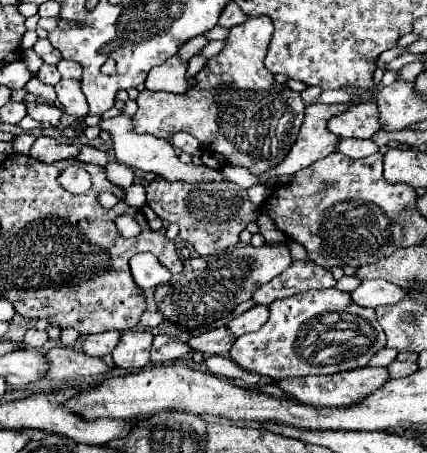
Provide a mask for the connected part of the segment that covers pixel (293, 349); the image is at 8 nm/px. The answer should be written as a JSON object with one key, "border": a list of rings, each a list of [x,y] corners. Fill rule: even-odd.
{"border":[[[325,289],[325,291],[307,291],[305,295],[293,295],[289,299],[281,299],[277,303],[269,305],[271,317],[269,323],[265,323],[259,331],[247,333],[243,337],[237,337],[237,341],[231,347],[229,359],[235,361],[239,367],[253,371],[257,375],[267,375],[271,379],[285,379],[285,377],[307,377],[307,375],[333,375],[341,371],[351,371],[365,367],[369,359],[385,347],[383,337],[361,337],[351,339],[349,351],[343,351],[337,347],[337,351],[313,351],[303,349],[297,341],[303,331],[303,325],[311,321],[313,317],[319,317],[323,313],[347,313],[353,317],[361,317],[369,321],[371,325],[377,325],[375,309],[365,309],[353,303],[351,293],[339,291],[339,289]]]}

